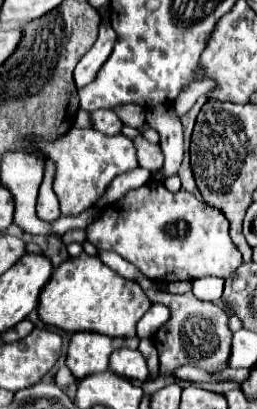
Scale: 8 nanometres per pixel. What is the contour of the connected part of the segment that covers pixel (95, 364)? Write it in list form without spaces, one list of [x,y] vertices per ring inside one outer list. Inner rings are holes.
[[[74,333],[68,343],[66,365],[76,379],[84,379],[90,373],[106,371],[112,351],[120,347],[138,349],[138,337],[106,337],[100,333]]]

